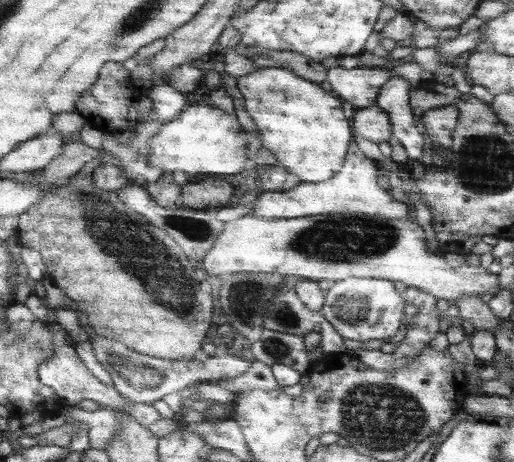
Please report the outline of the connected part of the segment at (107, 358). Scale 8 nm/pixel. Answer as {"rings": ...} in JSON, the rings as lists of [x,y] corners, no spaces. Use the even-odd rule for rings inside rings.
{"rings":[[[94,329],[91,330],[90,340],[100,360],[100,364],[112,374],[114,387],[128,399],[128,403],[154,405],[162,400],[166,394],[176,394],[192,384],[216,383],[233,379],[248,372],[251,362],[230,354],[219,352],[210,358],[192,360],[164,360],[140,354],[124,343],[101,337]]]}

